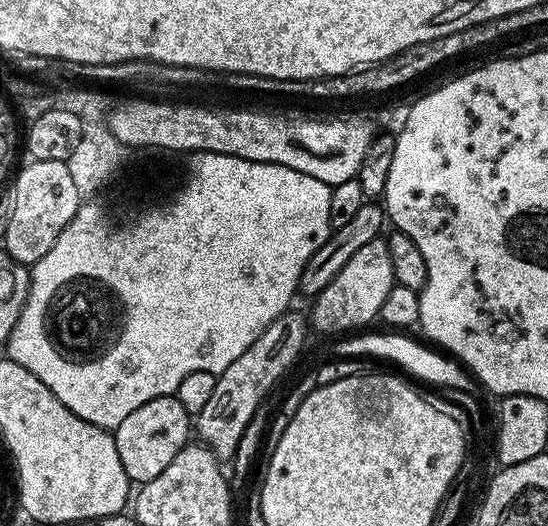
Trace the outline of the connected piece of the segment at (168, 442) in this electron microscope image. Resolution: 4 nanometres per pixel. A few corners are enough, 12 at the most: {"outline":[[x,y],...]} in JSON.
{"outline":[[171,394],[114,431],[129,483],[162,476],[193,419]]}

